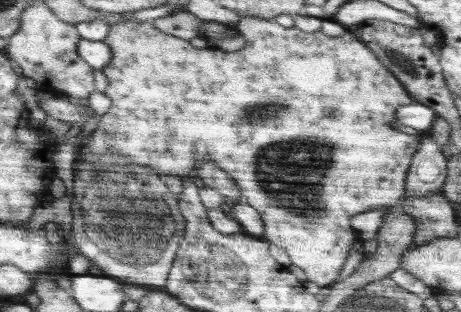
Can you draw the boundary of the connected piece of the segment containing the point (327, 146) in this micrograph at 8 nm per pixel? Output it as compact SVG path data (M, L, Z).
M241 17L236 27L238 32L245 39L246 47L238 52L224 52L216 48L193 48L187 40L169 36L157 30L150 21L134 23L133 21L119 21L108 27L107 38L103 42L111 49L110 63L101 69L101 72L108 78L108 84L104 93L112 100L112 106L102 116L100 125L86 138L83 146L83 158L92 161L95 156L105 156L111 147L117 146L121 154L131 156L135 164L145 165L155 169L159 176L171 175L179 178L189 177L189 172L195 168L196 164L203 164L213 161L219 168L225 169L239 188L239 202L250 204L258 209L262 215L265 225L265 234L261 238L267 240L269 244L275 244L283 248L295 266L299 266L307 277L307 282L315 289L330 286L335 283L343 264L349 256L349 249L354 242L363 242L361 233L350 225L350 216L361 214L370 210L384 207L399 206L402 196L404 196L406 174L408 173L412 156L417 150L417 138L413 135L401 136L401 131L395 130L391 122L395 120L395 111L399 107L413 103L415 100L409 95L407 88L398 80L398 77L387 69L381 61L373 55L369 48L365 48L355 36L343 34L343 36L325 36L321 32L311 32L305 34L297 28L283 28L275 24L275 20L265 20L259 17Z

